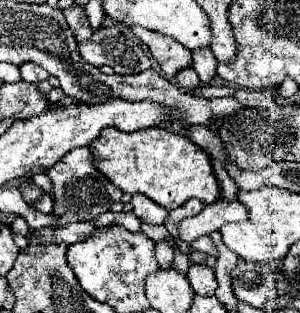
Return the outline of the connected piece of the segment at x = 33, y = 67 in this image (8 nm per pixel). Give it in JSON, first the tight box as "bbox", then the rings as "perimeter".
{"bbox":[20,63,48,83],"perimeter":[[[24,63],[24,65],[20,65],[20,75],[28,83],[32,83],[32,81],[38,83],[38,81],[48,79],[48,73],[42,67],[38,67],[36,63]]]}

